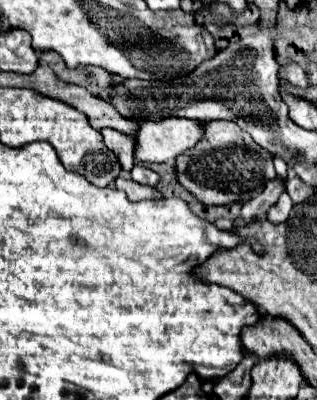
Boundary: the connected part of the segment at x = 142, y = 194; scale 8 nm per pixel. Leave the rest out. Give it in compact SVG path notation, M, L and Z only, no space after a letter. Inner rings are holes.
M117 178L115 180L115 188L123 190L127 194L127 198L133 200L133 202L135 200L147 200L147 198L159 198L161 196L155 188L143 186L143 184L139 184L139 182L131 180L131 178Z

